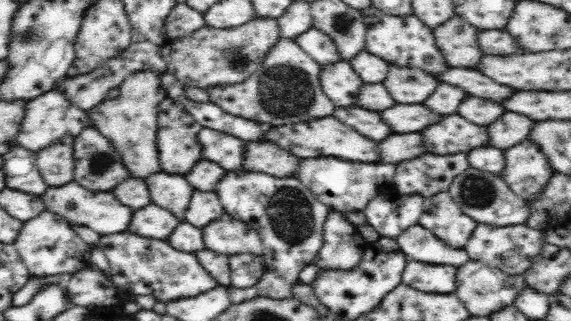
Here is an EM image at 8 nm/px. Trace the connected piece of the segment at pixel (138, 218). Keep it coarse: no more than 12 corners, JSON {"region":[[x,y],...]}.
{"region":[[154,204],[134,212],[128,232],[166,241],[180,222]]}

